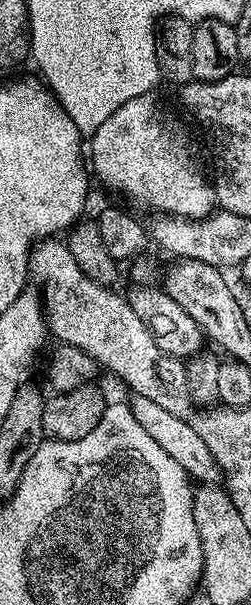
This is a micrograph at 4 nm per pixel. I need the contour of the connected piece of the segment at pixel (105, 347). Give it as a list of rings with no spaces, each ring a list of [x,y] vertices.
[[[44,239],[31,250],[30,253],[30,273],[33,278],[44,277],[44,289],[48,292],[48,301],[46,297],[46,320],[51,336],[59,339],[65,345],[82,347],[86,355],[90,355],[96,360],[97,366],[101,370],[109,369],[112,373],[117,373],[126,384],[132,388],[131,392],[135,395],[146,395],[158,403],[158,407],[166,407],[170,415],[178,415],[185,419],[191,418],[194,410],[194,402],[188,393],[188,370],[185,362],[178,358],[164,354],[158,347],[156,338],[152,336],[146,324],[134,315],[128,305],[127,296],[120,297],[107,285],[94,283],[74,263],[74,255],[70,255],[67,244],[60,239]]]

